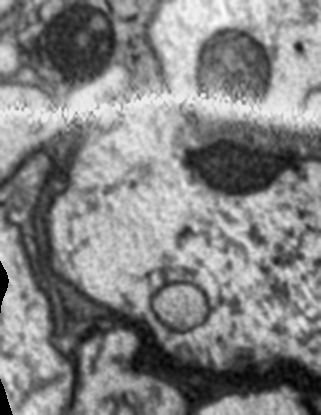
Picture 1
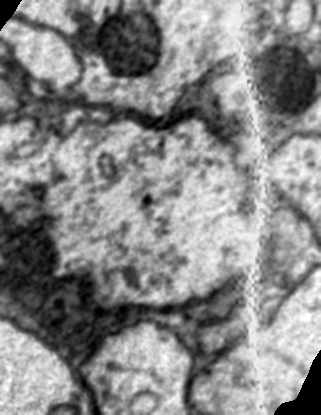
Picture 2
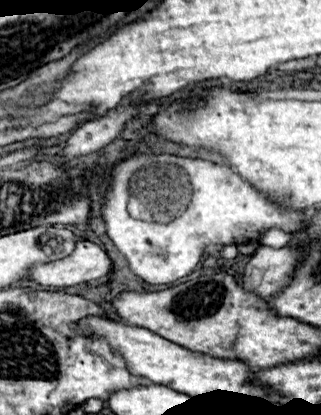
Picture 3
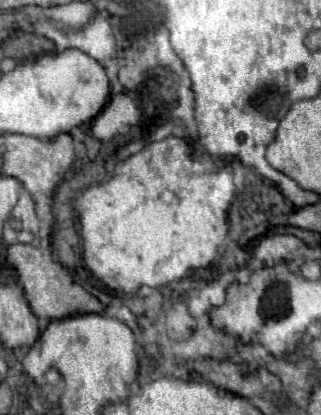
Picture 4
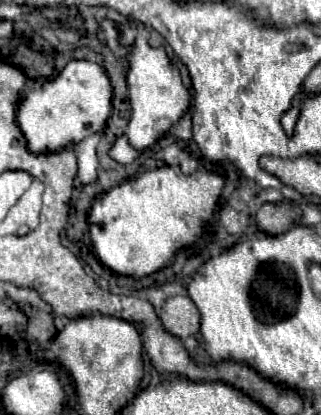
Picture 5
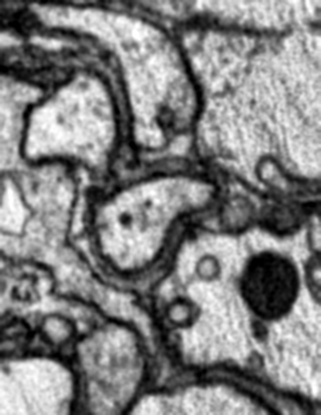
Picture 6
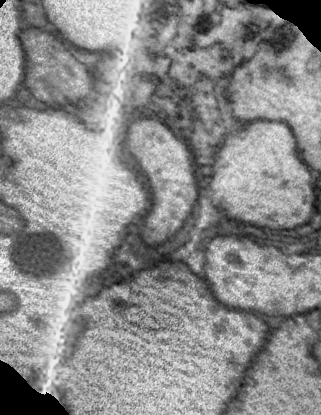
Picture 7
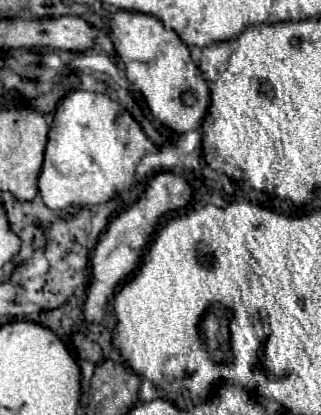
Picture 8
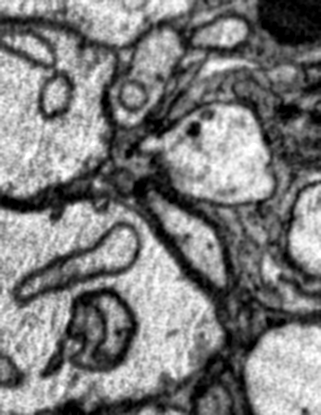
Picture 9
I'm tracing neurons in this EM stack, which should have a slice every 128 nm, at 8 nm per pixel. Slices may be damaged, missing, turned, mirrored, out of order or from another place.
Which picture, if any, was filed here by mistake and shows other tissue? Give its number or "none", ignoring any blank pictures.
3

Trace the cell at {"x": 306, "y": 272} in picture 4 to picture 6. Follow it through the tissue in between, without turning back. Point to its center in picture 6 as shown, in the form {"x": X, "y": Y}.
{"x": 320, "y": 276}

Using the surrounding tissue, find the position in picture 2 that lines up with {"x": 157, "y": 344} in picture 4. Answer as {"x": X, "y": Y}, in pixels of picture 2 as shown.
{"x": 83, "y": 312}

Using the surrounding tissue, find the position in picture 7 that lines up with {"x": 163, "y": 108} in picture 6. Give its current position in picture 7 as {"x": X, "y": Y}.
{"x": 238, "y": 262}

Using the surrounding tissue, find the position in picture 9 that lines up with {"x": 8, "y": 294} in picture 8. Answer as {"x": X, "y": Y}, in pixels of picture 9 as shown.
{"x": 312, "y": 294}

